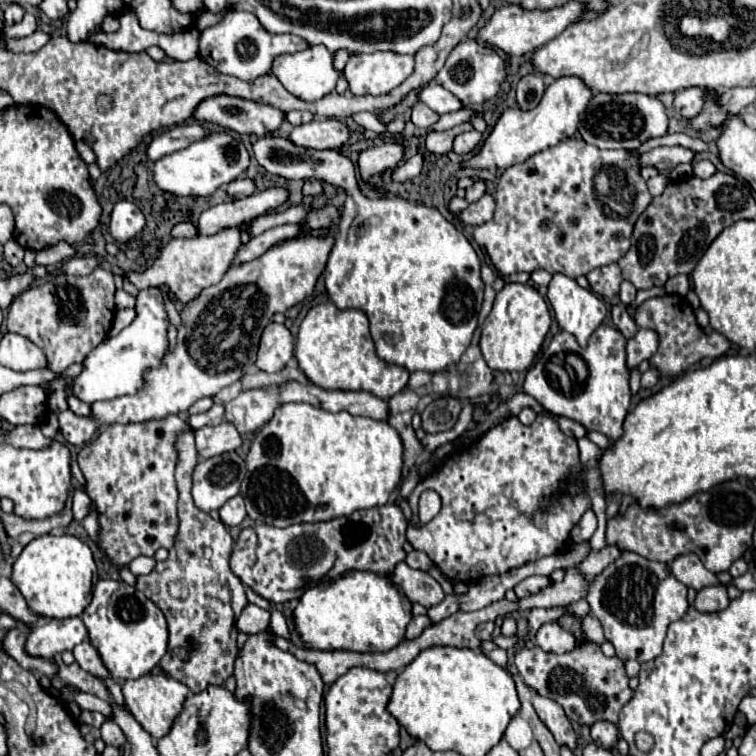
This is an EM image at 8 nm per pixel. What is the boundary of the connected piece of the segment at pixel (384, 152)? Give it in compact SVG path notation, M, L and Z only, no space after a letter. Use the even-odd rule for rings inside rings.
M384 143L362 151L358 159L360 177L368 181L372 175L382 173L384 169L394 169L402 159L402 155L404 155L404 147L400 147L398 143Z

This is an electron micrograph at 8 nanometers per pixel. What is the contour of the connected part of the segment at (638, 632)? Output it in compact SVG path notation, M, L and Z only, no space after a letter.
M624 553L592 581L586 601L602 623L606 639L616 647L616 657L646 663L662 653L668 625L686 615L686 591L688 587L676 581L666 563L650 561L636 553Z

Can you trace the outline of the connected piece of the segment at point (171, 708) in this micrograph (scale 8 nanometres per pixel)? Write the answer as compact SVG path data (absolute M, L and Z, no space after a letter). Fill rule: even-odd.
M148 673L140 679L128 679L122 687L122 693L124 693L124 699L126 699L126 705L130 709L130 713L134 715L134 719L154 737L154 739L160 739L164 737L170 729L172 729L172 723L176 719L176 715L182 711L182 703L188 695L188 687L182 685L180 681L172 679L170 675L164 675L164 673Z

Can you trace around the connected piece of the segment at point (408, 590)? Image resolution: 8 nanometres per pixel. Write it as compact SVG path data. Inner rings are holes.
M404 561L396 565L390 579L396 587L402 587L402 593L412 603L432 607L444 599L444 591L434 577L430 577L426 571L418 571L418 569L408 567Z

